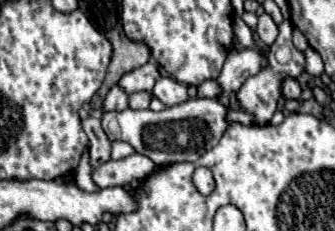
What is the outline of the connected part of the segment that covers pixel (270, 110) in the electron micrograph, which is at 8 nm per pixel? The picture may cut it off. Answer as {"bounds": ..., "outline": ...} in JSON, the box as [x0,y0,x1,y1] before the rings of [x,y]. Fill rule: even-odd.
{"bounds":[237,21,305,125],"outline":[[[283,21],[283,23],[279,25],[279,37],[275,39],[275,43],[273,43],[271,49],[269,49],[267,67],[261,69],[257,75],[249,77],[249,79],[241,85],[241,89],[237,91],[237,99],[239,99],[239,103],[241,103],[241,107],[243,107],[245,111],[249,111],[249,113],[255,115],[255,119],[257,119],[259,125],[267,125],[269,119],[273,117],[273,113],[277,111],[277,103],[279,103],[279,97],[281,97],[281,85],[283,85],[283,81],[285,81],[287,77],[299,77],[303,71],[305,71],[305,53],[301,53],[299,49],[295,49],[295,45],[291,43],[291,23],[289,23],[289,21]],[[281,45],[289,45],[289,47],[291,47],[291,53],[293,53],[293,57],[291,57],[291,61],[289,61],[287,65],[281,65],[281,63],[275,61],[275,51],[277,51],[277,47],[281,47]]]}

